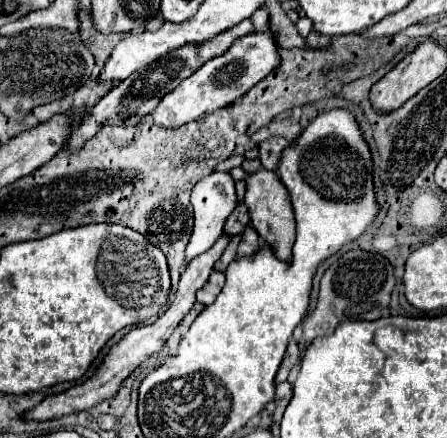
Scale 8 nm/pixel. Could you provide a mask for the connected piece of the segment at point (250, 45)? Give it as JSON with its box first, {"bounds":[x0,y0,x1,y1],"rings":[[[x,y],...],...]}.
{"bounds":[151,29,281,127],"rings":[[[271,29],[253,31],[245,37],[239,37],[239,41],[235,41],[231,49],[227,49],[227,53],[213,57],[211,61],[207,61],[207,65],[199,67],[191,77],[187,77],[179,87],[167,93],[151,115],[159,127],[181,127],[205,113],[213,113],[231,105],[235,99],[243,97],[259,81],[271,75],[279,67],[279,63],[281,55],[277,45],[277,33]]]}

